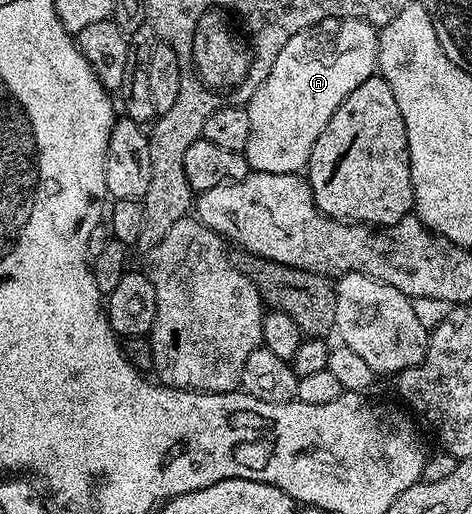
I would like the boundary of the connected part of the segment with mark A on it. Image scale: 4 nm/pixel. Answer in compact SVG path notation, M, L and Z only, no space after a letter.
M352 18L342 19L338 24L341 25L338 26L337 33L330 40L323 41L318 48L313 48L312 42L305 40L305 32L291 37L287 46L279 50L279 58L275 58L271 74L263 78L259 90L255 90L255 94L250 97L247 111L251 118L251 134L247 134L244 153L245 161L249 163L252 171L267 174L300 173L308 165L315 138L319 138L319 134L323 134L323 126L331 122L331 114L339 110L339 106L347 98L347 94L355 90L355 86L363 86L363 82L367 82L367 78L377 72L378 29L366 20Z

